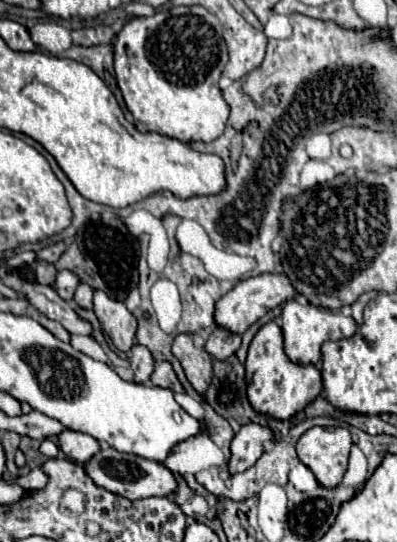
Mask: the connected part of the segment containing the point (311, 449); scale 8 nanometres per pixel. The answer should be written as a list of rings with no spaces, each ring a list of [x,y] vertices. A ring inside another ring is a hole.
[[[313,427],[299,439],[299,459],[323,487],[337,487],[347,471],[351,433],[343,427]]]

